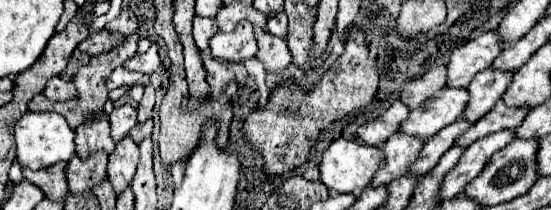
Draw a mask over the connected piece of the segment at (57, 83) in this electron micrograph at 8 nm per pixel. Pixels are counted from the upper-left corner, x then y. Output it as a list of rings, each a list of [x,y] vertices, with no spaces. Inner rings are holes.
[[[52,77],[44,89],[44,95],[52,101],[68,101],[76,97],[76,89],[70,81],[62,81],[60,77]]]

